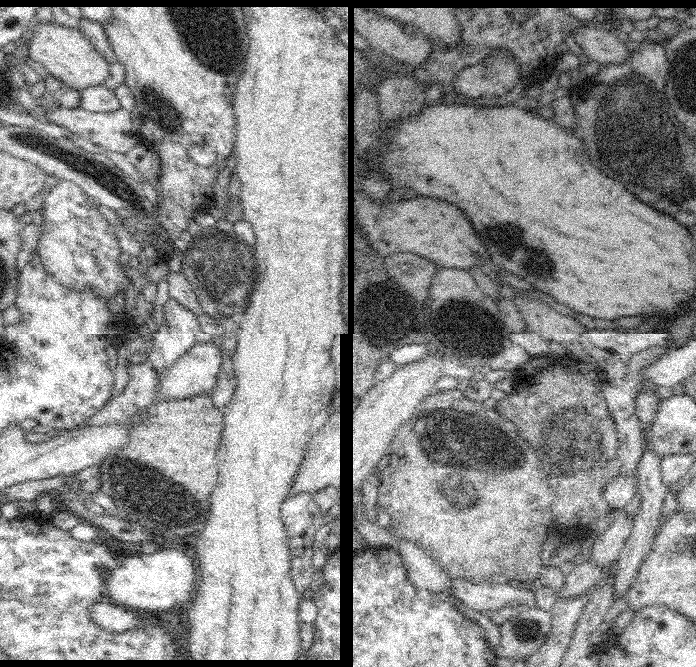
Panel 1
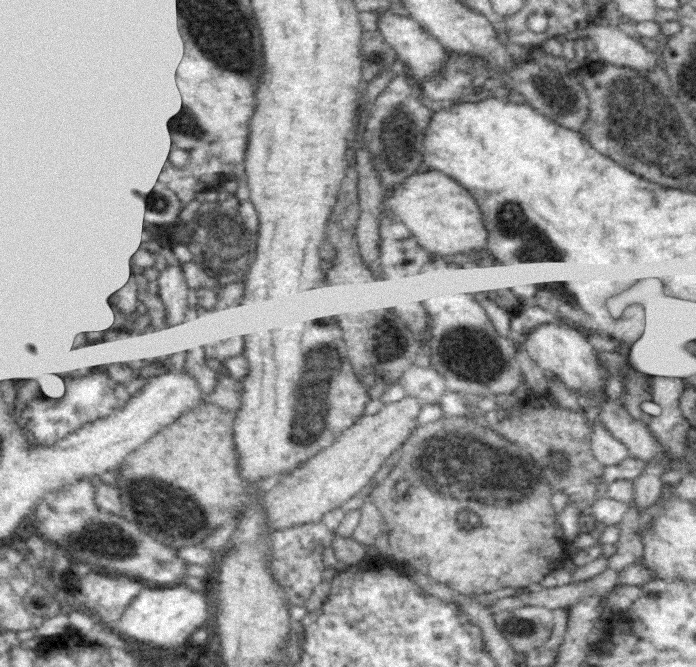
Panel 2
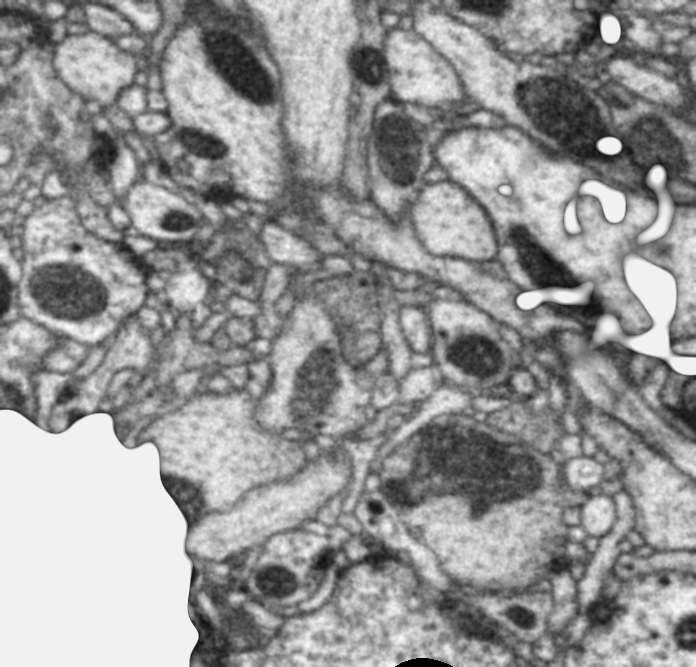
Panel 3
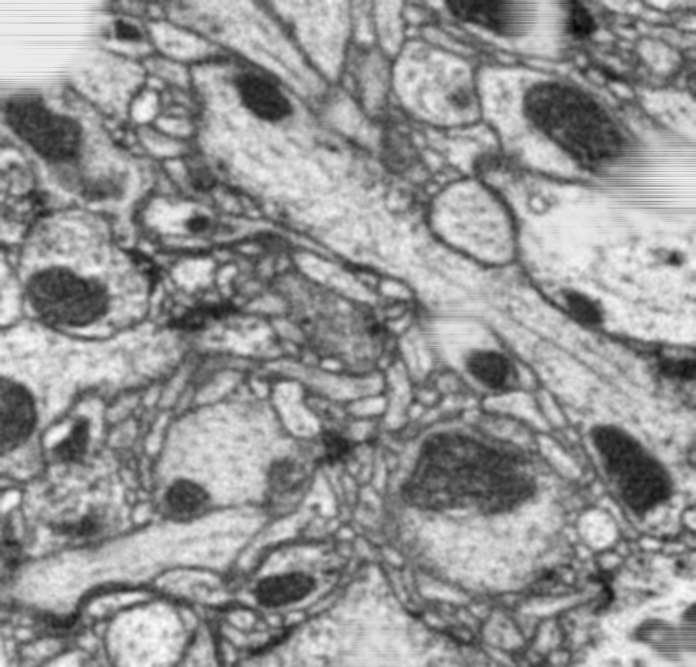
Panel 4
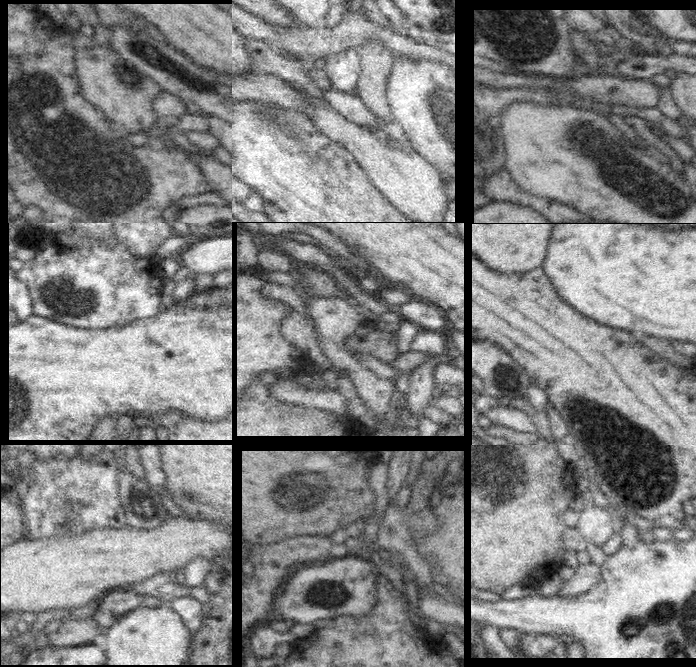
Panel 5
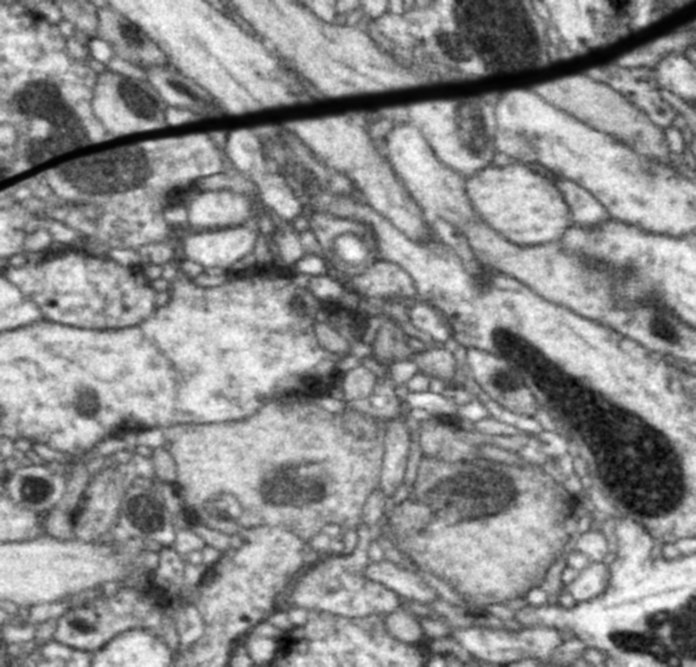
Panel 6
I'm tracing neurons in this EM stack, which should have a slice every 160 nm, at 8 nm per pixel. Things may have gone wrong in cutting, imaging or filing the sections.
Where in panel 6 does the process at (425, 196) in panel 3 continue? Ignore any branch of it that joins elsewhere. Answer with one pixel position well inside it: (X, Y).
(525, 207)

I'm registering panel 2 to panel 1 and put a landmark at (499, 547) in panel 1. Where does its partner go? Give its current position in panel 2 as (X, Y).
(499, 556)

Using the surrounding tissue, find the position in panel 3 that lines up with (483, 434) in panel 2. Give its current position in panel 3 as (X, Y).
(479, 423)

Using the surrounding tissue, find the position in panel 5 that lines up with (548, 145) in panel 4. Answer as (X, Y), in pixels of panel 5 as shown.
(562, 163)

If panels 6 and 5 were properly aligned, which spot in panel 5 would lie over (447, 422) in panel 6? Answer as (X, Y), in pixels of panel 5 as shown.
(455, 413)

